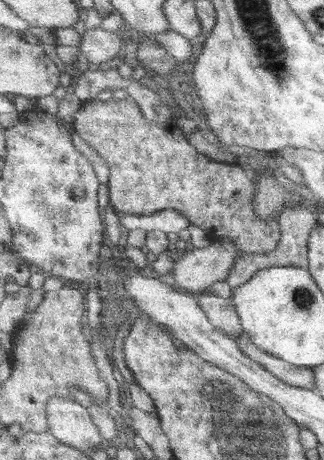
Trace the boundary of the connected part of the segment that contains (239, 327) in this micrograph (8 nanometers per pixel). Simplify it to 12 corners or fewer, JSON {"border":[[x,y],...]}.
{"border":[[199,294],[202,309],[234,339],[245,333],[232,298]]}

